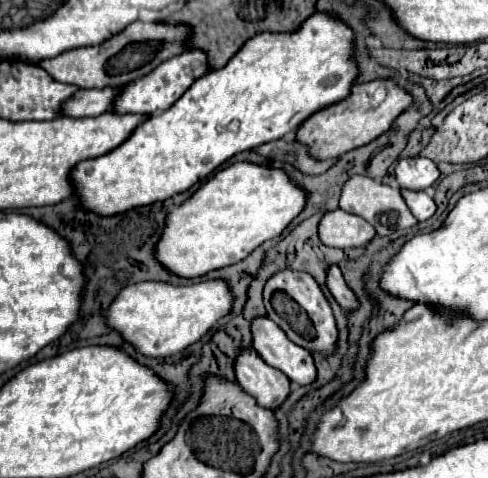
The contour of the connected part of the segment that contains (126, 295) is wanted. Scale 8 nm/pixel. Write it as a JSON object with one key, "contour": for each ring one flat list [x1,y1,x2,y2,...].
{"contour":[[223,278,203,280,197,284,189,284,189,286,179,286,179,284,169,284,169,282,137,282,137,286,127,286,115,298,107,314,107,324,113,330,119,330,121,336,127,342,131,342,141,354,161,358,161,356,177,354,185,350,187,346,199,342,223,316,227,316,233,310,233,302,235,302,235,296,231,292,231,286]]}

